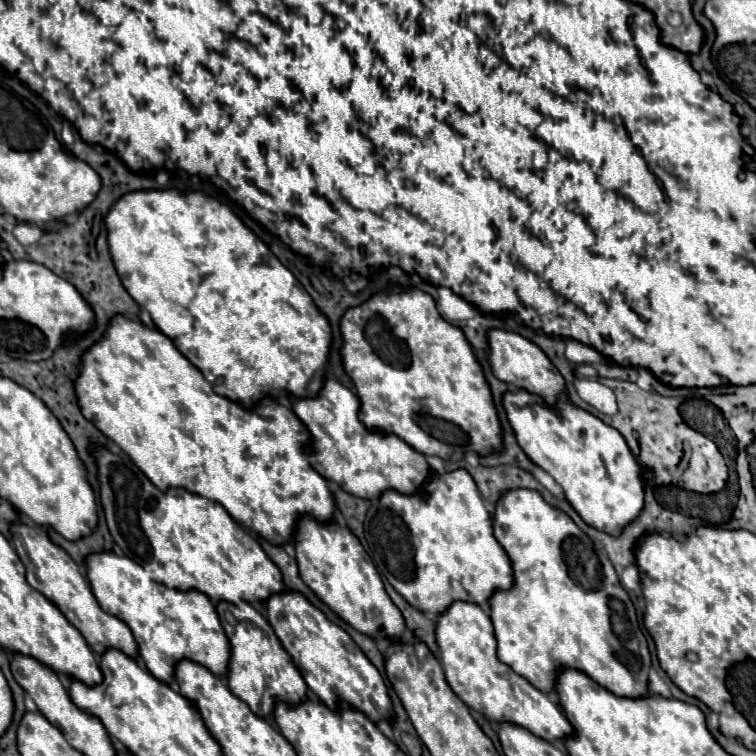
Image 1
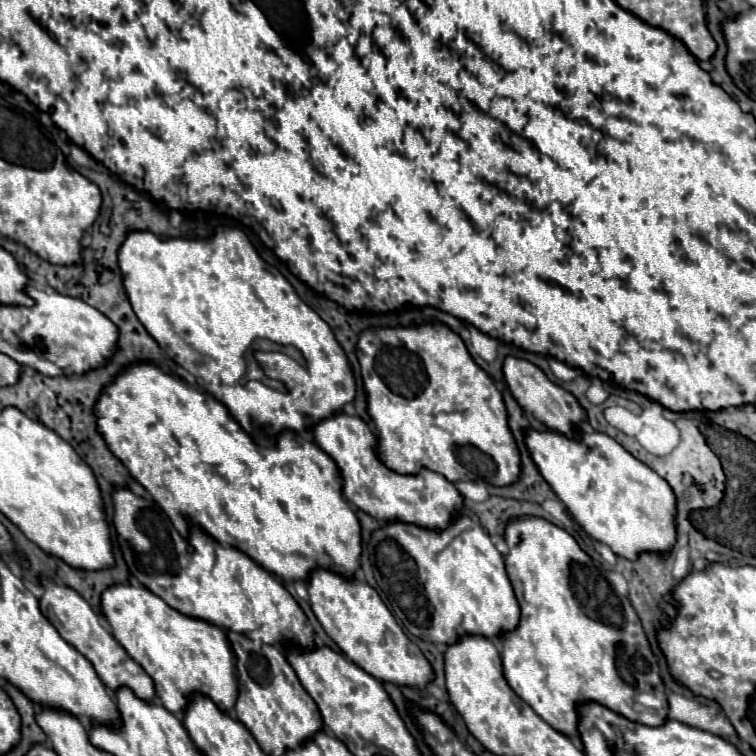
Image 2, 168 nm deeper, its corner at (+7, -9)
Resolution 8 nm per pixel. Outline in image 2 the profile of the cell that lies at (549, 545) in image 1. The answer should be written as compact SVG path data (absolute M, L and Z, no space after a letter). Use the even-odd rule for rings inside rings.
M523 515L523 517L515 517L507 523L505 527L505 543L509 547L507 555L503 555L505 559L505 569L507 569L507 575L509 575L509 581L513 585L513 591L517 595L517 601L521 603L521 621L517 625L515 631L509 631L509 633L503 633L499 635L499 641L501 641L501 663L503 663L503 675L507 679L507 683L511 685L511 689L527 703L533 707L533 711L543 719L547 721L553 729L565 733L565 735L577 735L577 711L575 707L583 701L597 701L609 709L613 709L615 713L621 713L623 717L627 717L629 721L637 721L637 723L643 723L643 725L661 725L665 719L667 719L667 697L663 693L663 683L661 683L661 677L659 677L659 667L657 667L657 661L651 653L651 647L647 643L647 637L643 633L643 627L641 627L641 621L635 613L635 609L631 607L629 599L621 593L615 591L615 587L611 585L609 581L609 571L595 559L591 559L581 547L579 543L561 527L541 519L541 517L529 517L529 515Z

